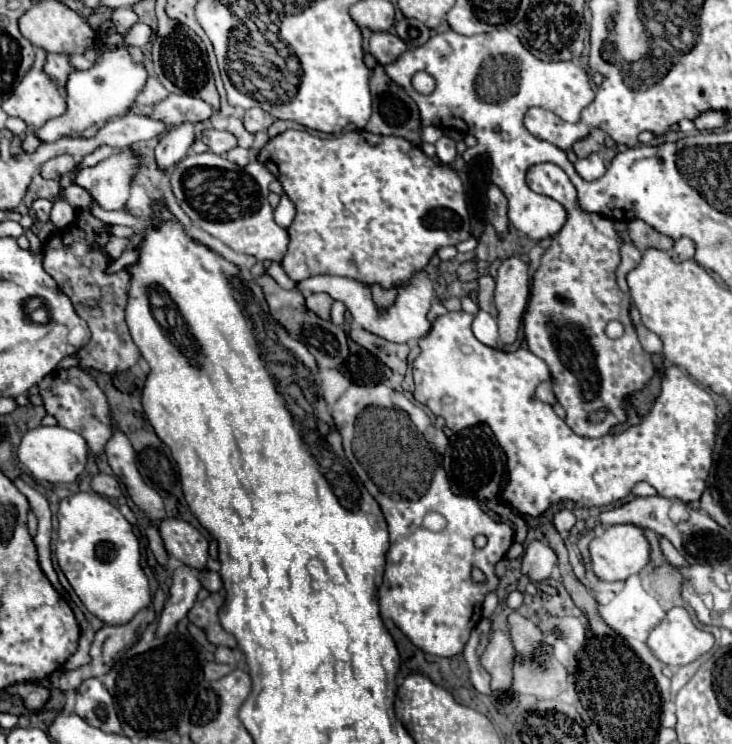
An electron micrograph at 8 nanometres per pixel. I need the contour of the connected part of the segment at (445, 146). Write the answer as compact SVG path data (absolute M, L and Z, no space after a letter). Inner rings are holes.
M442 136L436 142L436 156L440 158L442 164L452 164L456 158L456 148L454 148L454 140L450 140L448 136Z

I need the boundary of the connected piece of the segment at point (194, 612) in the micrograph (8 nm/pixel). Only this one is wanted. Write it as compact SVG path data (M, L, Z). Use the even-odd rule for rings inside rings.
M220 592L210 594L206 600L196 602L192 606L192 610L188 612L188 618L192 624L200 626L206 632L206 636L212 644L236 648L236 638L232 634L224 632L220 626L220 620L218 620L218 608L222 606L222 602L224 602L224 596Z

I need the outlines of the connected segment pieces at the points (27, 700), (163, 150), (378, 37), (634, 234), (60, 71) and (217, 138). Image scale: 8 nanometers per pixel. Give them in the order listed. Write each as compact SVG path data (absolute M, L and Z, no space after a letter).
M60 670L54 672L48 680L50 684L48 686L42 686L42 684L16 684L16 686L10 686L6 688L6 694L8 696L20 696L22 698L22 704L28 708L28 710L40 710L48 698L50 698L50 688L54 686L54 682L60 678Z
M184 122L184 124L176 126L174 130L168 130L160 138L160 144L156 146L158 170L166 170L166 168L178 164L190 150L192 142L194 142L194 124L192 122Z
M372 34L370 38L370 54L382 66L396 62L406 50L406 44L396 34Z
M630 220L628 222L628 234L632 244L638 250L648 250L648 248L658 248L658 250L666 250L670 252L674 246L672 238L666 238L662 234L658 234L652 226L646 226L646 222L642 220Z
M48 54L48 60L46 60L46 66L44 66L46 74L50 74L58 84L66 84L66 78L68 74L74 70L68 62L68 56L64 54Z
M214 128L202 132L202 142L204 142L214 154L220 154L220 156L238 146L234 134L230 134L230 132L220 132L220 130L214 130Z

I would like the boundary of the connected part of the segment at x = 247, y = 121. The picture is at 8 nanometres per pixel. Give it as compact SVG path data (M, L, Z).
M250 108L244 114L244 128L248 132L260 132L260 130L268 130L268 126L274 122L274 118L270 114L266 114L262 108Z

